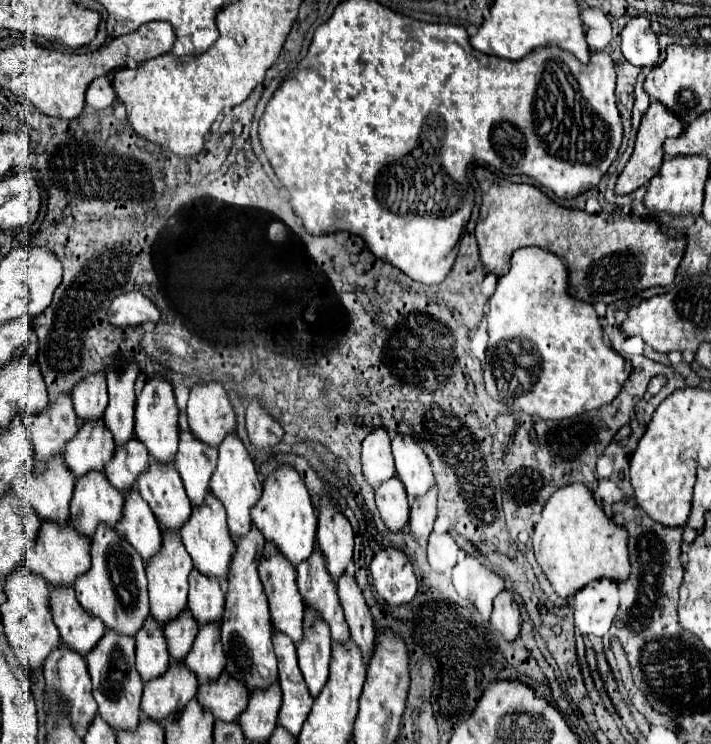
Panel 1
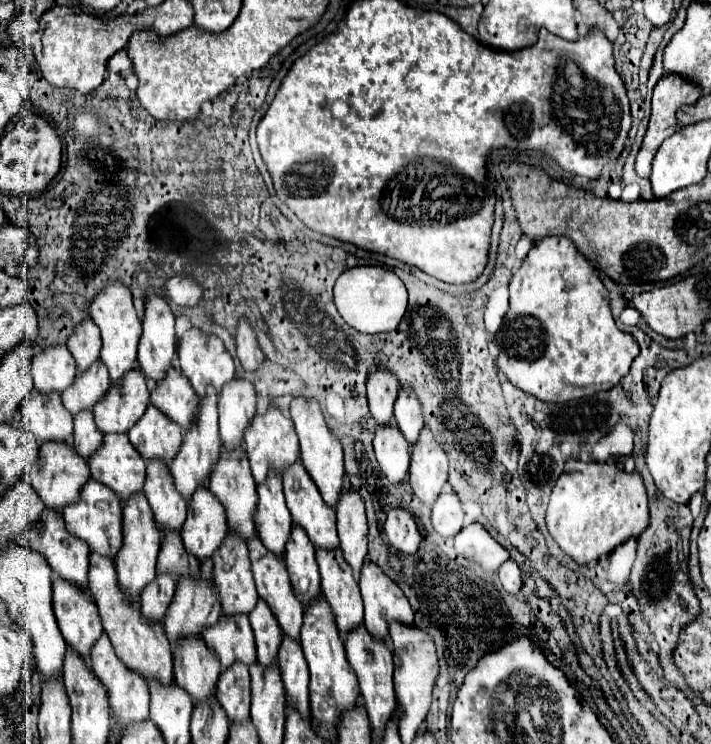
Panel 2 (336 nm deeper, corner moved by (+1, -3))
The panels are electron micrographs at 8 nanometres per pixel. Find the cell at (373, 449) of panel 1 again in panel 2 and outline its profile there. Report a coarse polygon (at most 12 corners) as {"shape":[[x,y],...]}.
{"shape":[[388,367],[368,373],[370,413],[390,423],[400,389]]}

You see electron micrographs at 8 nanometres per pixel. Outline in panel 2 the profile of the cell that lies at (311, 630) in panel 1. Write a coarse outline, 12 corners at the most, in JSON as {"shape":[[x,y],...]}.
{"shape":[[292,525],[286,565],[304,607],[320,595],[314,545]]}

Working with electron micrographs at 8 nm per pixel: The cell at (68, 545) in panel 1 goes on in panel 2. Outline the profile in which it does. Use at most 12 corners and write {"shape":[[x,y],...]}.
{"shape":[[42,441],[28,477],[44,507],[76,503],[90,479],[66,441]]}

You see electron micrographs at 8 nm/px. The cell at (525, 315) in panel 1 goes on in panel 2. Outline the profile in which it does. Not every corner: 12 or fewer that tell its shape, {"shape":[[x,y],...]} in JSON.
{"shape":[[568,237],[510,281],[496,367],[548,403],[612,389],[640,353]]}

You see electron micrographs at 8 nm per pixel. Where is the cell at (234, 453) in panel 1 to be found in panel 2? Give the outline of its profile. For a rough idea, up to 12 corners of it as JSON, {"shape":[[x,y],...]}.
{"shape":[[248,379],[228,381],[218,399],[220,439],[240,447],[256,413]]}

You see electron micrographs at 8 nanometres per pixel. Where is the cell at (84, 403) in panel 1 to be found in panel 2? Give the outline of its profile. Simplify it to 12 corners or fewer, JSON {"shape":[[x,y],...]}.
{"shape":[[92,319],[74,327],[66,345],[84,371],[100,357],[100,329]]}

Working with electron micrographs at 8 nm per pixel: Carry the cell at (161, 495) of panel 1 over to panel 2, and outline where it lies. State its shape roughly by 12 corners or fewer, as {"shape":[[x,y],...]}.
{"shape":[[148,405],[128,437],[144,459],[170,463],[182,427]]}

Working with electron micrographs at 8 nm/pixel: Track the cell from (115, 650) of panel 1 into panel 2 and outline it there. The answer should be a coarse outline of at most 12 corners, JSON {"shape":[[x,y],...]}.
{"shape":[[144,491],[122,509],[116,555],[130,599],[156,575],[160,529]]}

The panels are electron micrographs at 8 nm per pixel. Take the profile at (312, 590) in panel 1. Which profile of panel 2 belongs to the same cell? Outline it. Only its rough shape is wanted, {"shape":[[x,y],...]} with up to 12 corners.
{"shape":[[304,465],[282,473],[292,519],[314,547],[336,549],[336,511]]}

